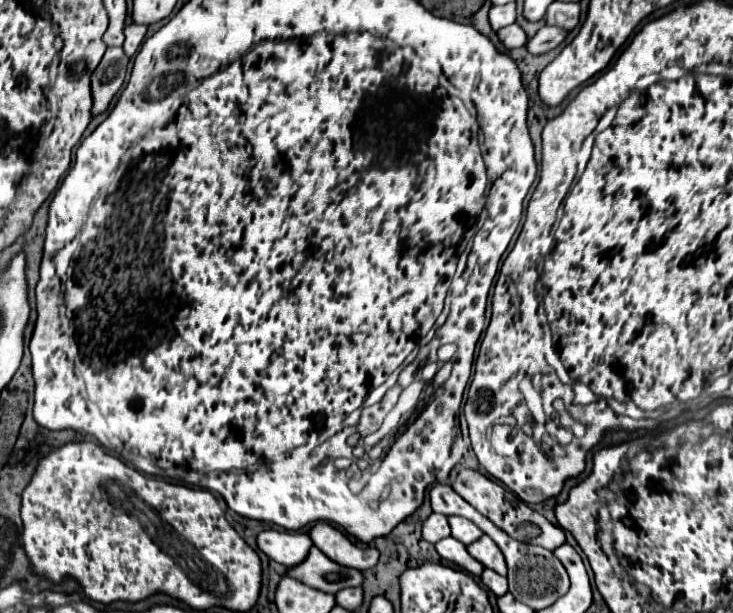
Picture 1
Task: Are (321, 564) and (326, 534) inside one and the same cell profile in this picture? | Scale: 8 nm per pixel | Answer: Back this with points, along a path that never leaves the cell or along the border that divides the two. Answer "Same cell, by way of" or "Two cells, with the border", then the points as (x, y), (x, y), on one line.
Two cells, with the border (313, 545), (317, 546), (317, 549), (324, 551), (324, 554), (327, 554), (328, 558), (331, 558), (334, 562), (340, 563), (342, 566), (361, 570)

